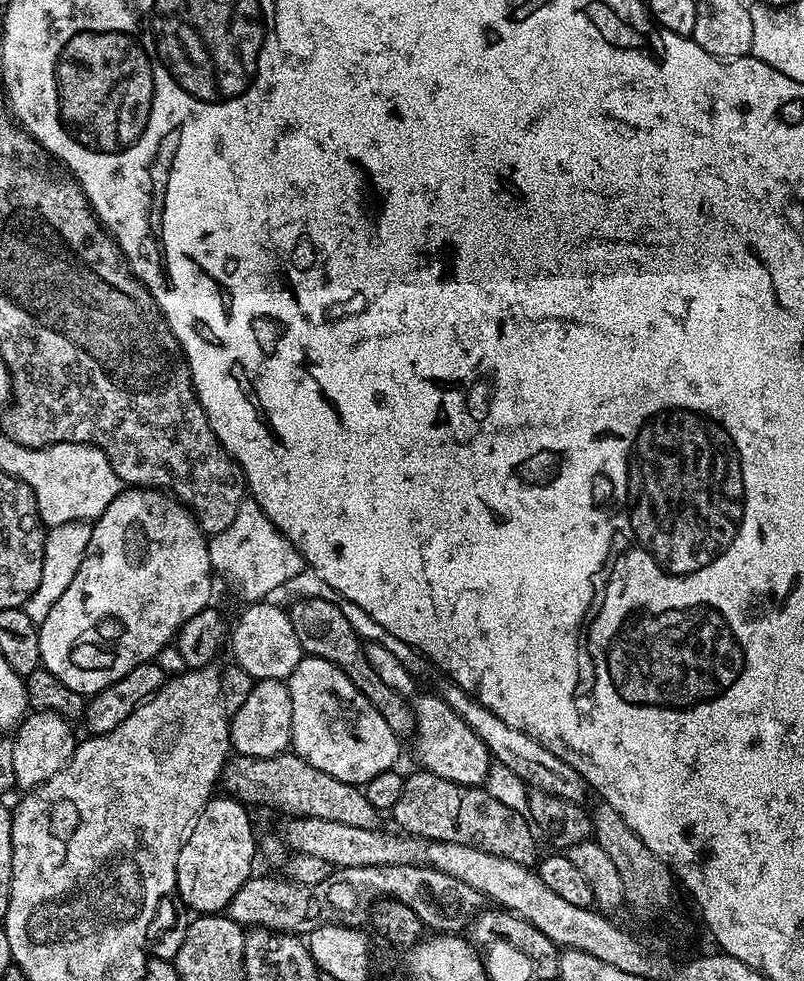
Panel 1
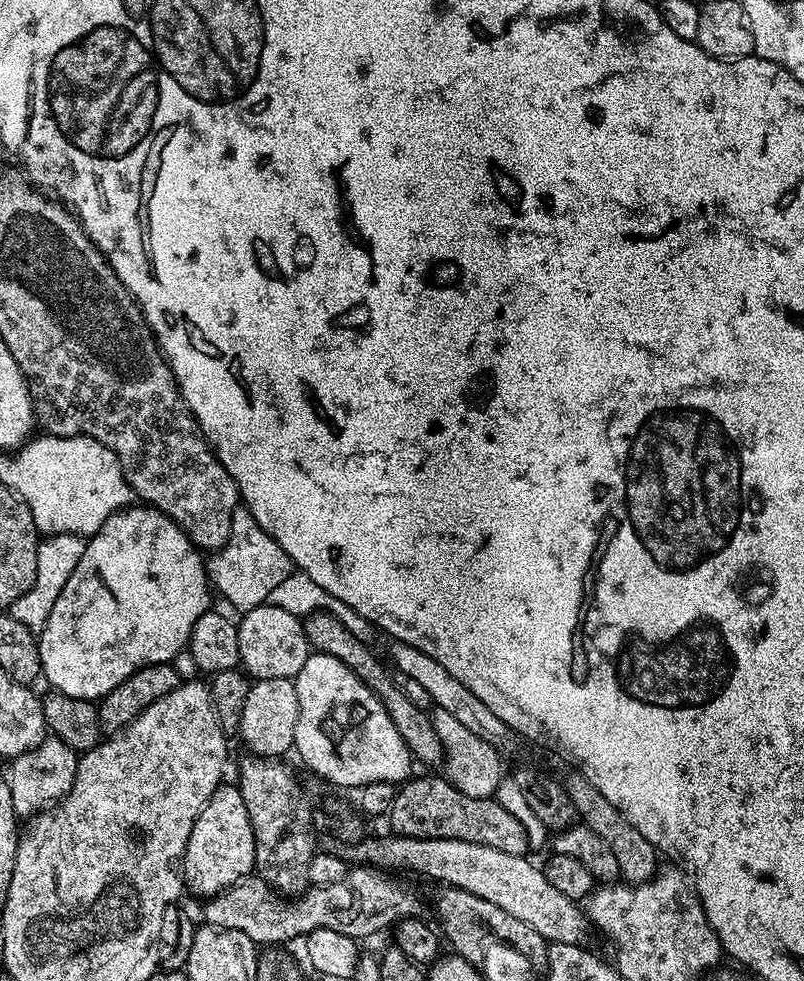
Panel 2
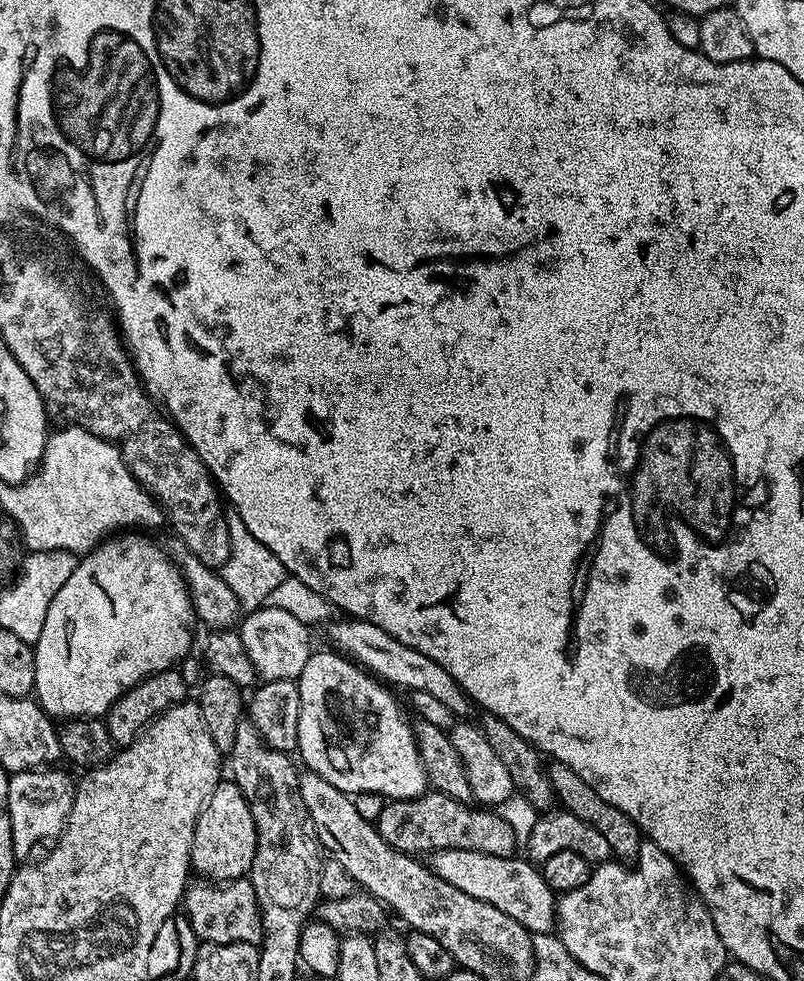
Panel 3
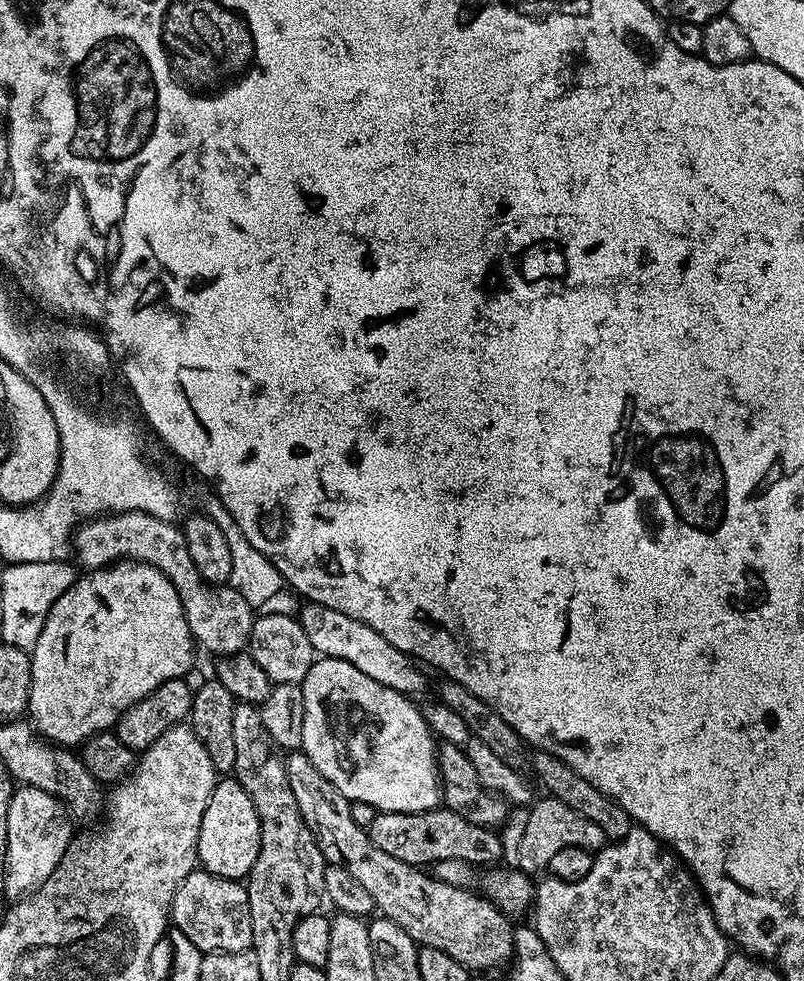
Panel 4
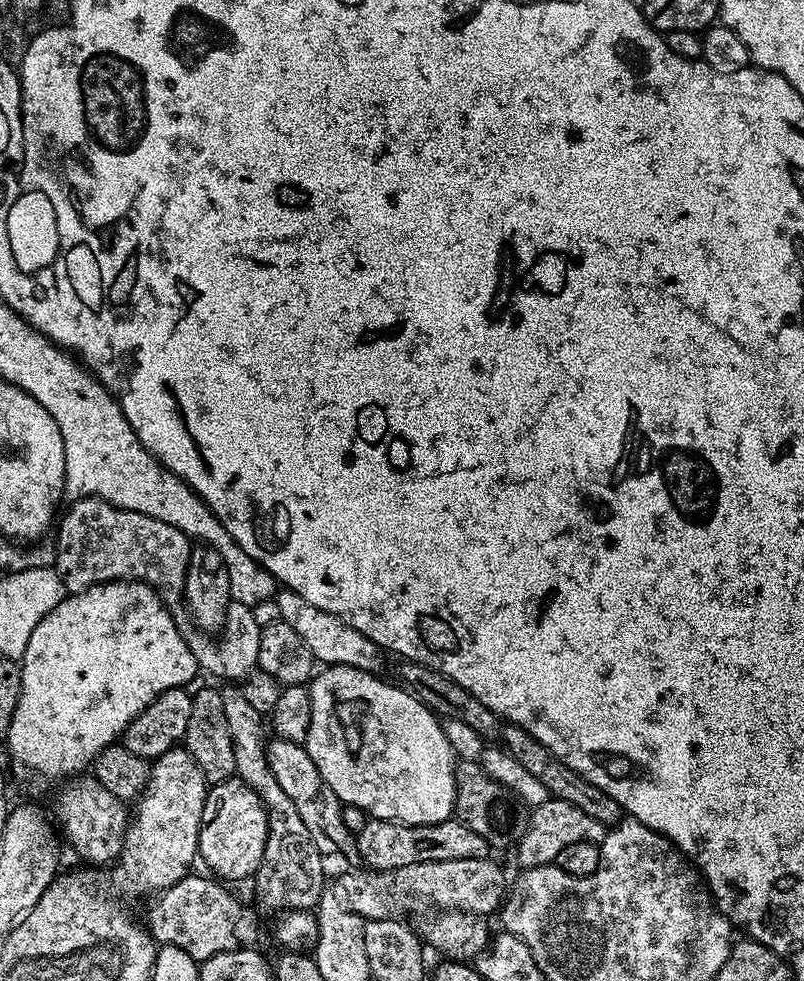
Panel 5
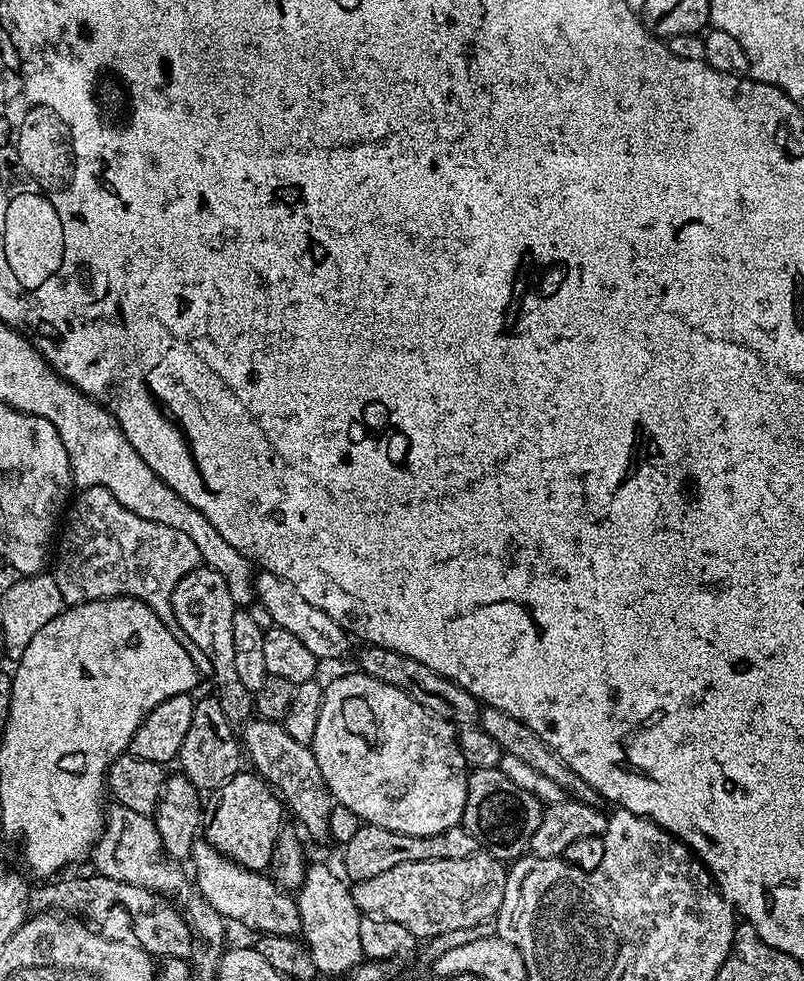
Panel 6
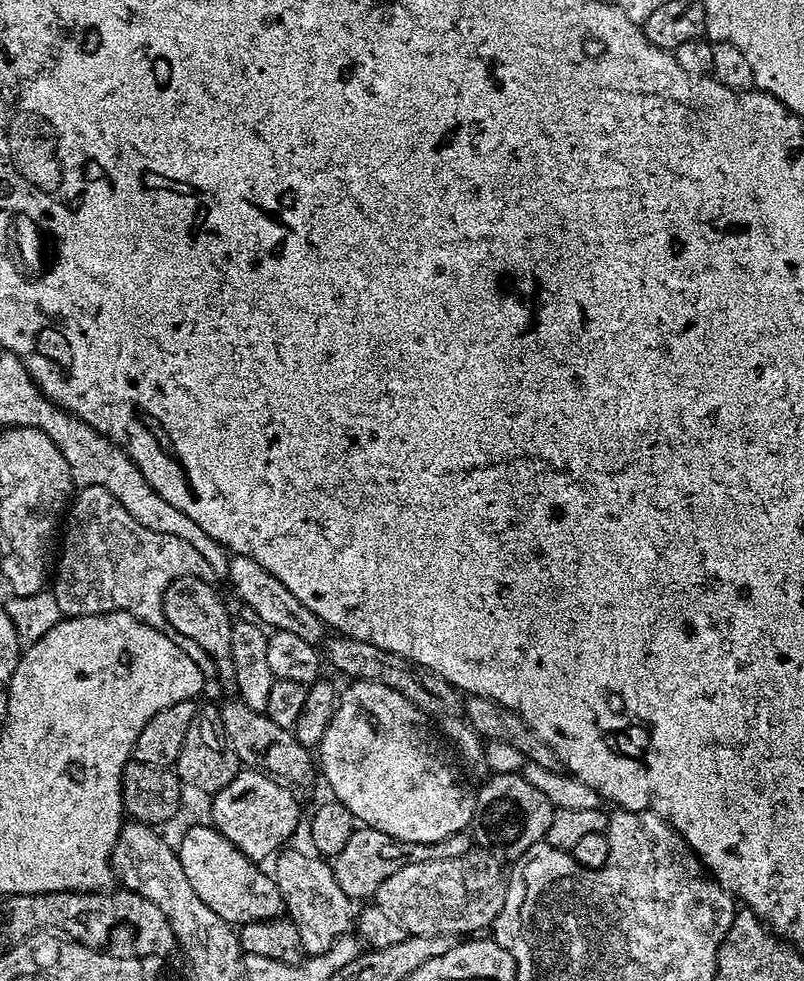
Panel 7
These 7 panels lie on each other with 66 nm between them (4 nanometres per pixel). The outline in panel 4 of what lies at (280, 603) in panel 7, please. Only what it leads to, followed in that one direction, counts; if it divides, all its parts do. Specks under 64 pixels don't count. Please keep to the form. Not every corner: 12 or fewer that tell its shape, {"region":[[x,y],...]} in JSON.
{"region":[[308,602],[298,619],[317,657],[407,696],[425,688],[378,630]]}

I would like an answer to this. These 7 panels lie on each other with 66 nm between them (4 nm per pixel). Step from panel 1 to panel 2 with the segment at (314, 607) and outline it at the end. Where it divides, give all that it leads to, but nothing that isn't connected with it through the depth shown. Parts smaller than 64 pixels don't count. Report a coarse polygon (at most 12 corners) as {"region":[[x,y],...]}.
{"region":[[329,612],[302,623],[312,652],[338,658],[386,706],[413,761],[444,762],[431,715],[385,661]]}

